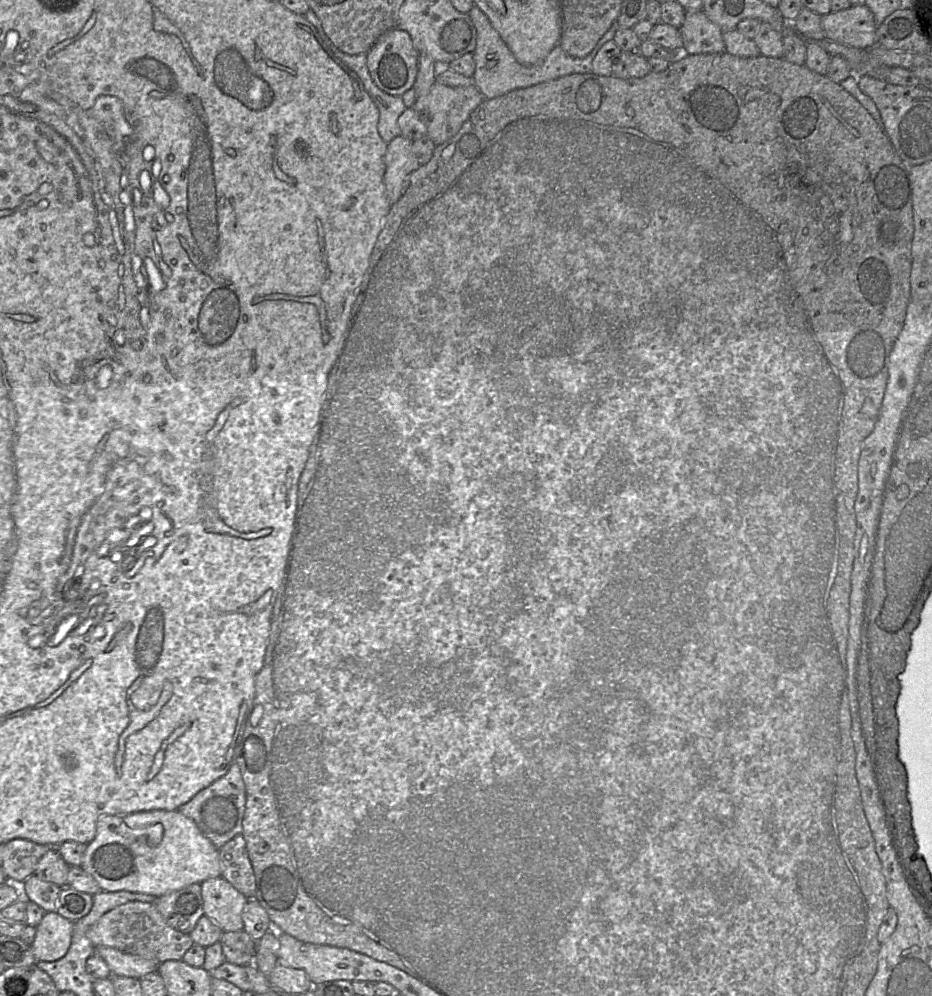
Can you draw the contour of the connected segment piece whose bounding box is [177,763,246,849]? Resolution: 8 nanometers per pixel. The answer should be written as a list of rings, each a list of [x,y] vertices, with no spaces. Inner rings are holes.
[[[234,763],[224,776],[199,791],[177,810],[193,820],[202,834],[219,849],[235,836],[242,834],[245,805],[245,784],[239,766]]]

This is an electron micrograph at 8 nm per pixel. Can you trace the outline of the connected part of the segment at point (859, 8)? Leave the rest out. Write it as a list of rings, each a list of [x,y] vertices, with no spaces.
[[[851,5],[821,16],[825,39],[859,49],[877,45],[877,29],[871,10],[865,5]]]

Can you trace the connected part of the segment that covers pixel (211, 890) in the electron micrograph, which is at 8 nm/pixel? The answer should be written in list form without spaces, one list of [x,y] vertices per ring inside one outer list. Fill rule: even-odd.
[[[223,877],[209,878],[201,884],[204,916],[216,923],[223,932],[243,930],[242,911],[248,899]]]

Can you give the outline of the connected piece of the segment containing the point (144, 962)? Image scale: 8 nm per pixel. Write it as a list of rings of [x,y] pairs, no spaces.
[[[96,947],[93,955],[98,955],[107,963],[112,975],[138,979],[148,973],[157,971],[160,964],[112,947]]]

